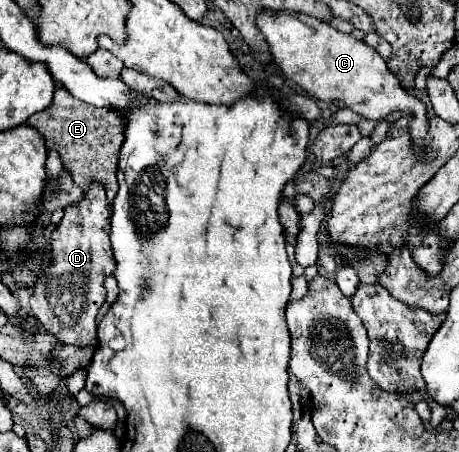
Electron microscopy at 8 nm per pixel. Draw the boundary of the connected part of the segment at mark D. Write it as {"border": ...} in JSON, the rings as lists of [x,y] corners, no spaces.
{"border":[[[92,183],[90,193],[78,203],[64,209],[64,217],[52,233],[52,261],[48,283],[36,283],[30,297],[32,315],[62,345],[88,347],[98,345],[96,315],[106,301],[102,281],[112,275],[116,263],[110,249],[110,211],[106,191],[100,183]]]}

